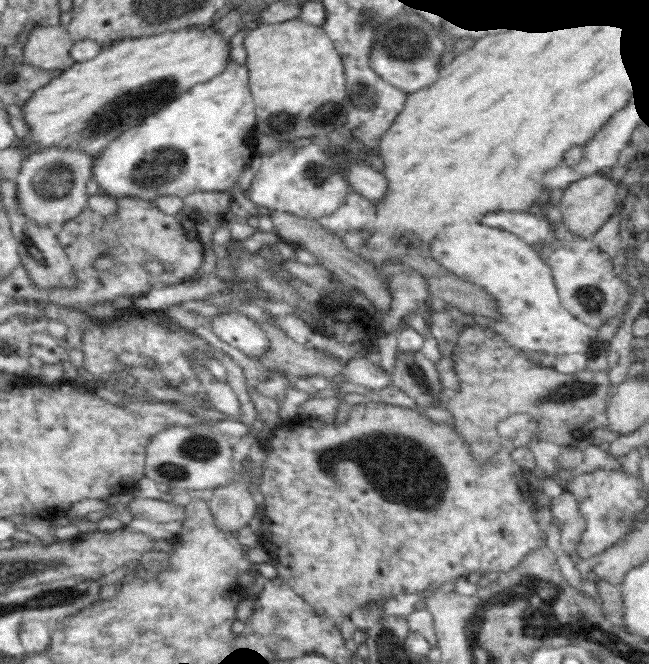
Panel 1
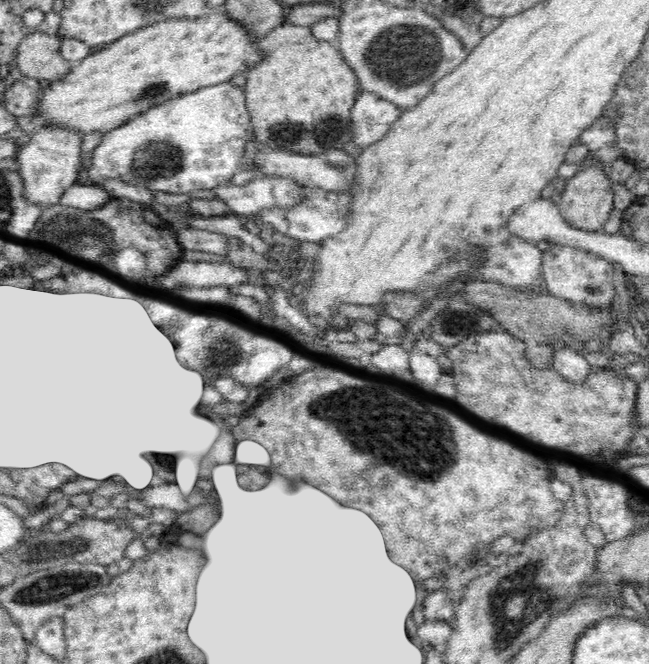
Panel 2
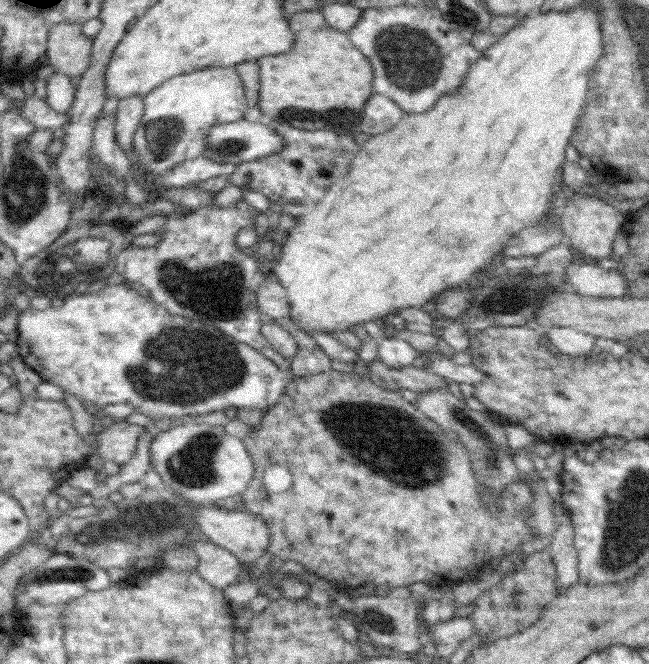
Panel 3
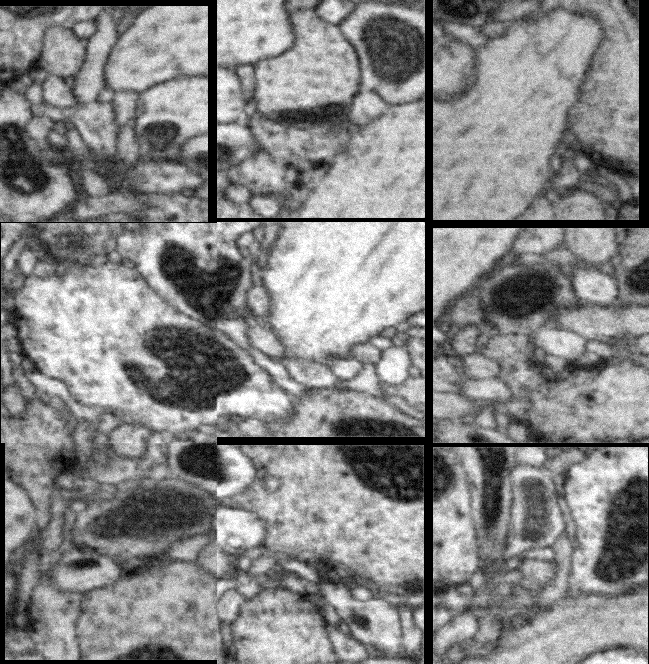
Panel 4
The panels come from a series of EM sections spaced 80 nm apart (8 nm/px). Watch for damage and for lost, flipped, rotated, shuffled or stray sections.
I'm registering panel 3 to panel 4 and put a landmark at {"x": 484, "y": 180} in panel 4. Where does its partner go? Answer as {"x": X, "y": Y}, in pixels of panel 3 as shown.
{"x": 495, "y": 188}

